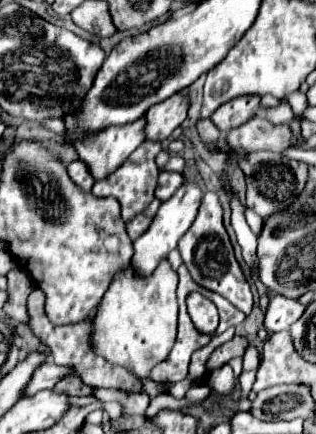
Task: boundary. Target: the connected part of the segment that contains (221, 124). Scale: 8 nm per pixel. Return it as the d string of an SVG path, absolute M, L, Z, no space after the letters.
M241 96L241 98L229 100L227 104L221 104L211 114L211 120L221 132L227 132L227 130L243 124L251 116L255 116L257 108L259 108L259 102L261 102L259 96Z

